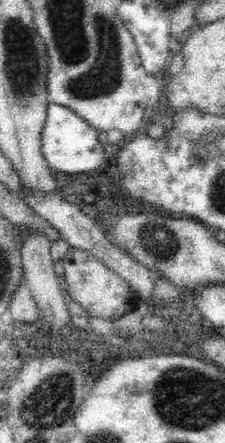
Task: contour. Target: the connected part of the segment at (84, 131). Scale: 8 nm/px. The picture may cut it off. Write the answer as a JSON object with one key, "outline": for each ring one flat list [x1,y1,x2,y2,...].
{"outline":[[47,103,45,126,41,138,41,151,49,167,55,168,59,172,91,172,91,170,99,168,101,162,103,162,104,149,98,142,98,136,97,131,87,125,83,119,79,119,79,116,72,110,60,104]]}

